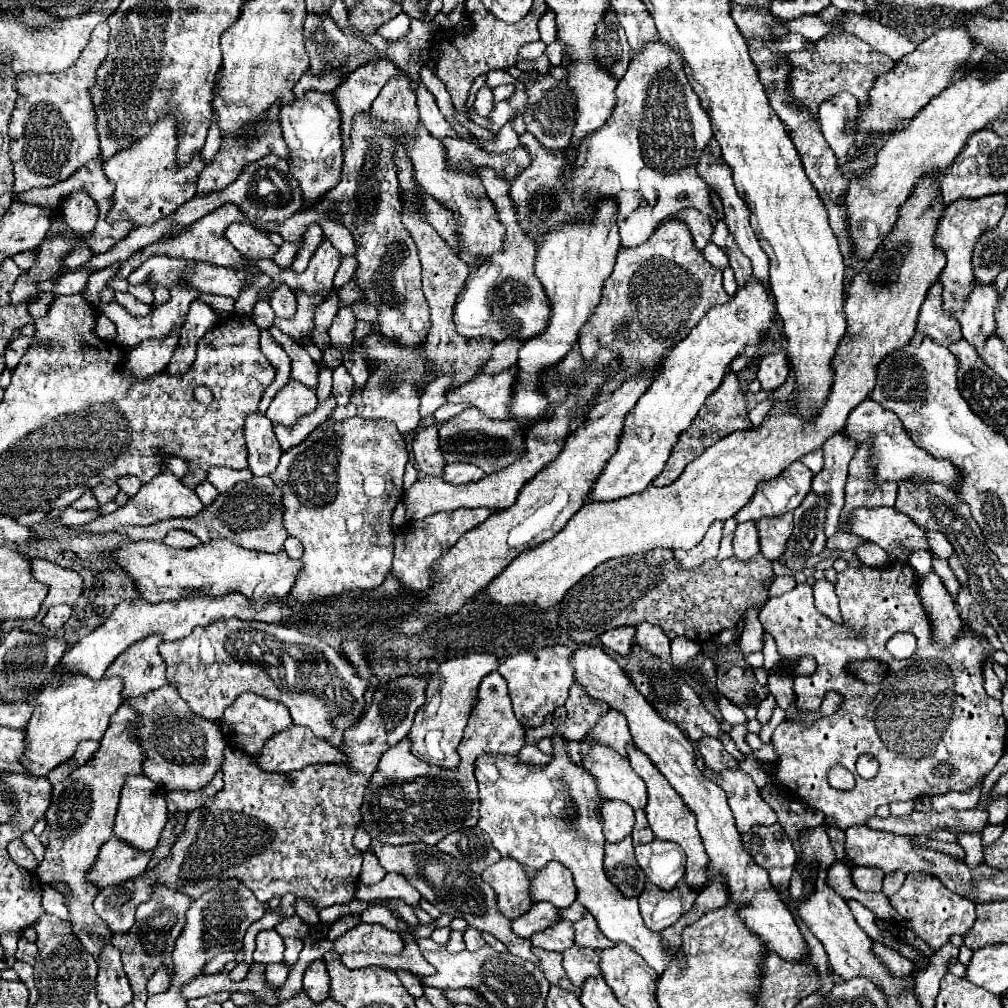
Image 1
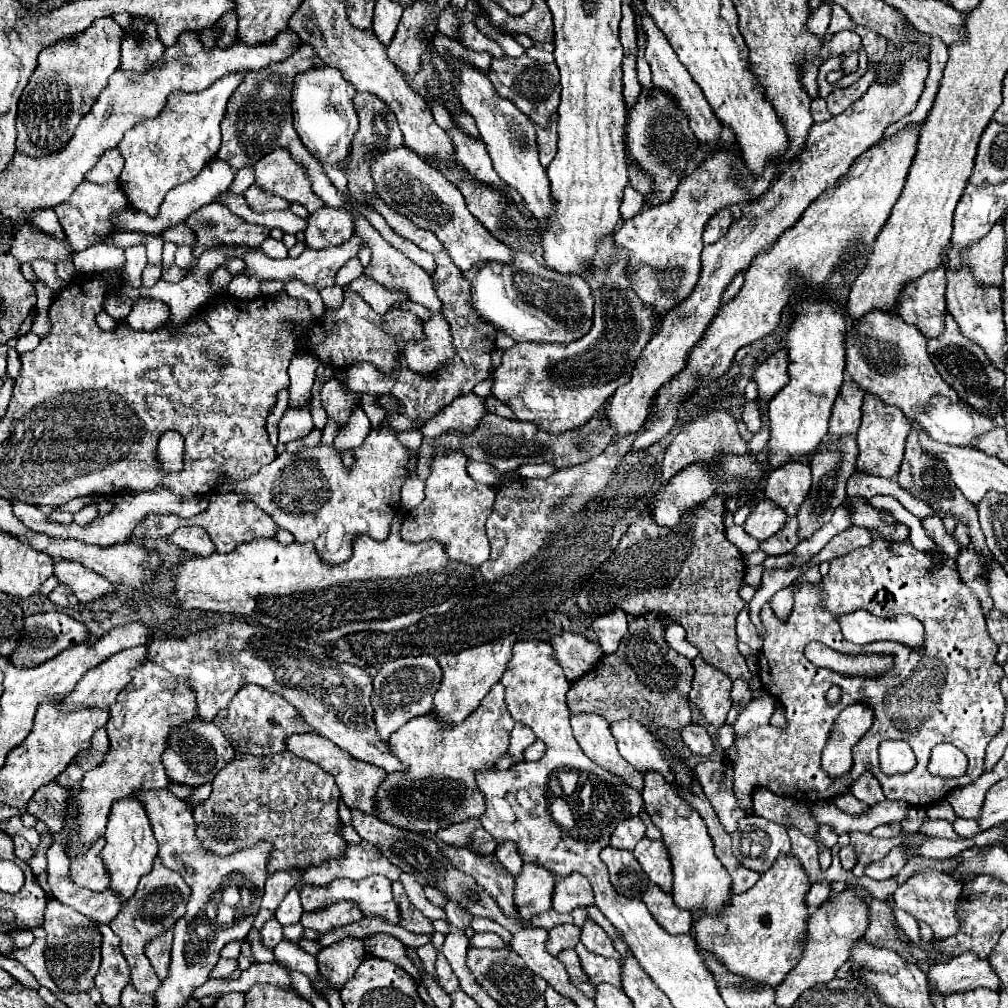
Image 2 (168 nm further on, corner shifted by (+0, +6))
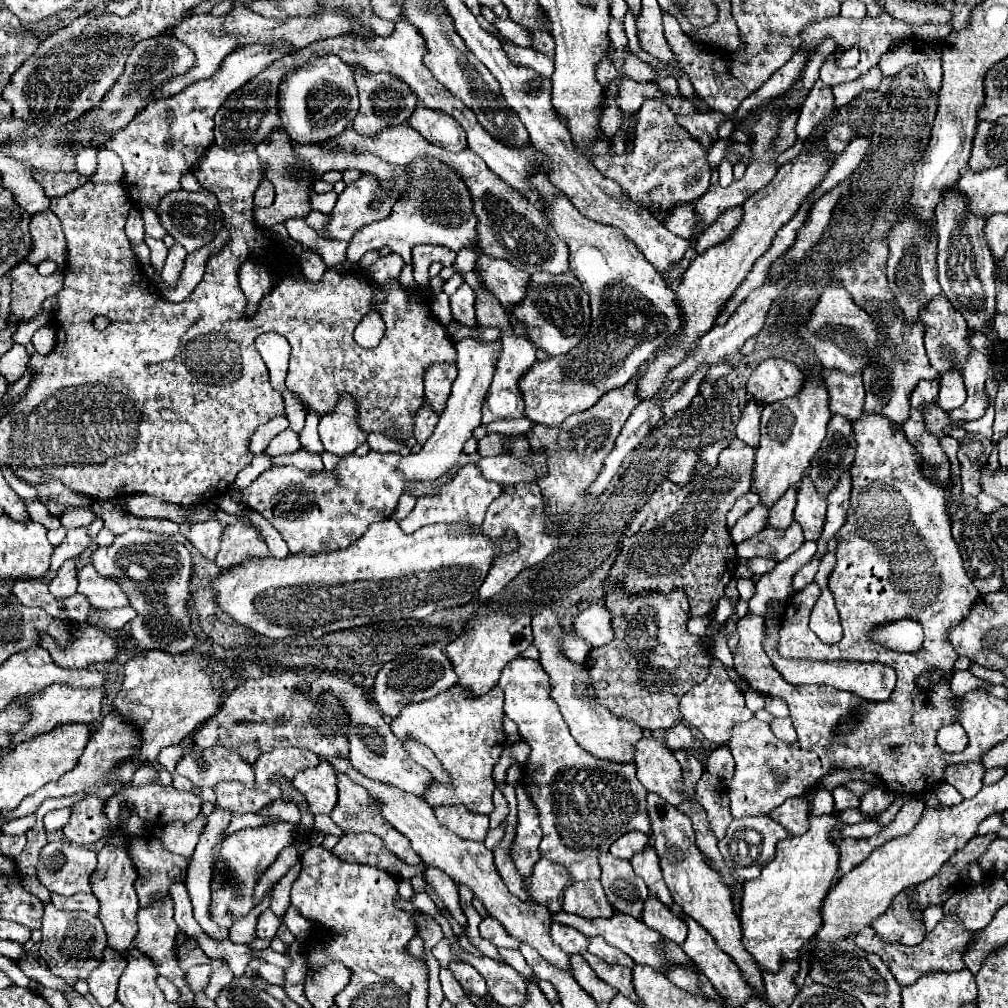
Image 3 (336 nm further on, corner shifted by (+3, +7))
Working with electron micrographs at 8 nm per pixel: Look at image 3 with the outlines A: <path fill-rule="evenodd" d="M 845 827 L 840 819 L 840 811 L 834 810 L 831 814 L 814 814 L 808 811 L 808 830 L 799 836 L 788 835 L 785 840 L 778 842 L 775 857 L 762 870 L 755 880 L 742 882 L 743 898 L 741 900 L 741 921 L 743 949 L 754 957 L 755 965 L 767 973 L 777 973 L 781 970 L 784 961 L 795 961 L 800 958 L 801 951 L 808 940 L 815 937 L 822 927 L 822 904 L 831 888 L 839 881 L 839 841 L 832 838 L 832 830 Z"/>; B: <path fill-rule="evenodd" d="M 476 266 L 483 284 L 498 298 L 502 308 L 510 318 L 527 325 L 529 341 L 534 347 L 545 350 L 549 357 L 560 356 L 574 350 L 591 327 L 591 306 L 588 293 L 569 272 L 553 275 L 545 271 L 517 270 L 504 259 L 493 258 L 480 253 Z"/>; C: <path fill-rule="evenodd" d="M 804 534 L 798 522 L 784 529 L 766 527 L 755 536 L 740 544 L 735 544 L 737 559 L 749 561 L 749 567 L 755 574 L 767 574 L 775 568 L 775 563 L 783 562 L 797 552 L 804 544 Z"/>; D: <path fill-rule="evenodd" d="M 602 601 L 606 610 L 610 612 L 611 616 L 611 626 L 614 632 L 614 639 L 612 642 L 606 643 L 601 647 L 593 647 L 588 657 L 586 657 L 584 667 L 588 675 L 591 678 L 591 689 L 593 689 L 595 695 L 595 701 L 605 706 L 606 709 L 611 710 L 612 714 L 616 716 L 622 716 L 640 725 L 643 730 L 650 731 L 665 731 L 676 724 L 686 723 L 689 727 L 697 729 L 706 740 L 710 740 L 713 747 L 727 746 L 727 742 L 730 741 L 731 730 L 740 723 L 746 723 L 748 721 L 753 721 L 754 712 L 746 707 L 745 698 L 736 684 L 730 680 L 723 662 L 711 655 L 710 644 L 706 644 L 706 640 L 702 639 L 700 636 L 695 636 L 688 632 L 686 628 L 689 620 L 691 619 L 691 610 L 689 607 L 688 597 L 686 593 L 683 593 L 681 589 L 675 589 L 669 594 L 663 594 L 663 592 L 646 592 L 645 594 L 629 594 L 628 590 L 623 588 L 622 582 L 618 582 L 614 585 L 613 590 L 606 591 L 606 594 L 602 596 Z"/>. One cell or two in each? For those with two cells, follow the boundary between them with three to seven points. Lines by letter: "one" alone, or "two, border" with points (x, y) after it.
A: one
B: two, border (532, 272), (526, 284), (525, 295), (522, 301), (510, 312), (511, 314)
C: two, border (749, 561), (753, 557), (761, 556), (770, 557), (775, 562)
D: two, border (711, 655), (705, 678), (697, 681), (678, 702), (679, 712), (684, 721)

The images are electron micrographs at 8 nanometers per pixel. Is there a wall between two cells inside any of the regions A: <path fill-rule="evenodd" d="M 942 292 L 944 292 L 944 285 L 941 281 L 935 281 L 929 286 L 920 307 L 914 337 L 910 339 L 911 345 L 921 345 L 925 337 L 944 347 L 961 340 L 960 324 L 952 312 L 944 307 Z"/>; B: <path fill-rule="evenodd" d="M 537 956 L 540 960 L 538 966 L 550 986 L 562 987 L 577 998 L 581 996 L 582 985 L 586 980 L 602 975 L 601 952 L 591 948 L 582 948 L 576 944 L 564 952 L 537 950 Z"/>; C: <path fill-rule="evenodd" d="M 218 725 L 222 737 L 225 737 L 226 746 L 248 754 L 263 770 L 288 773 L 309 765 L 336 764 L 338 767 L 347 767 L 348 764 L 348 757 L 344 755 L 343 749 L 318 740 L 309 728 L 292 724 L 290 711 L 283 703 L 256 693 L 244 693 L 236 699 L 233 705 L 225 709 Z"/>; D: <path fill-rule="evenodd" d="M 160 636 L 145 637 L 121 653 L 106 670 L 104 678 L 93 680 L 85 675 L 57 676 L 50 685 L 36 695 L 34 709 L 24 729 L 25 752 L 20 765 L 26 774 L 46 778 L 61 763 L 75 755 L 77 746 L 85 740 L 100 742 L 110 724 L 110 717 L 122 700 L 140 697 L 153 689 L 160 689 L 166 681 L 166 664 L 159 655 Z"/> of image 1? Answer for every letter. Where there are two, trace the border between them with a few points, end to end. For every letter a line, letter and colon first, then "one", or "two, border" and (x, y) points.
A: one
B: two, border (562, 952), (563, 959), (561, 964), (566, 975), (576, 986), (581, 988)
C: two, border (292, 725), (273, 735), (264, 744), (259, 754), (251, 757)
D: two, border (104, 678), (117, 677), (121, 681), (120, 697), (122, 699)

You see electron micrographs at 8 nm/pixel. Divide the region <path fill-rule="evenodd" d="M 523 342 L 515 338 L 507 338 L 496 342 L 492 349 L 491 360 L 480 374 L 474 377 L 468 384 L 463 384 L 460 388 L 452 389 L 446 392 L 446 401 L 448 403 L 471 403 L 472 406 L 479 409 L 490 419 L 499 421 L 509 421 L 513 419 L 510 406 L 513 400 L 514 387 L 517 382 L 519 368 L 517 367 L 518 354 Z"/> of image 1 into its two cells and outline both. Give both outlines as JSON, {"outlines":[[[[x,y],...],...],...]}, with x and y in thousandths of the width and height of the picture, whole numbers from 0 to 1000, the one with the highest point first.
{"outlines":[[[[503,335],[492,339],[488,346],[487,357],[480,362],[476,370],[493,371],[500,366],[505,366],[505,364],[512,362],[518,342],[519,339],[511,335]]],[[[513,362],[497,370],[476,370],[464,381],[442,389],[444,400],[467,400],[486,416],[505,418],[509,416],[506,403],[515,365]]]]}

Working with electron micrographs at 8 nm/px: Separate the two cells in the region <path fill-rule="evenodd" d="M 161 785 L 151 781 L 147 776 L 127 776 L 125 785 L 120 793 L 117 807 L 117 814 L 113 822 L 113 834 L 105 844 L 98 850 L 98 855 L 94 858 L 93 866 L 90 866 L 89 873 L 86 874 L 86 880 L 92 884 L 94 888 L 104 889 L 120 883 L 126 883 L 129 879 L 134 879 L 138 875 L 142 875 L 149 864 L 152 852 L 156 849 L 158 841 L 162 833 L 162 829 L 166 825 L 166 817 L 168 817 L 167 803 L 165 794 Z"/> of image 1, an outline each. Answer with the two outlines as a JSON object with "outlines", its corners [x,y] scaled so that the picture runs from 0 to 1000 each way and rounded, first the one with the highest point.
{"outlines":[[[[144,768],[126,770],[112,815],[113,829],[129,841],[137,842],[137,845],[152,845],[159,833],[161,822],[164,821],[165,811],[167,811],[165,787],[167,785],[163,785],[160,779],[150,775]]],[[[111,829],[97,843],[85,873],[98,882],[125,876],[144,865],[150,850],[151,845],[137,845]]]]}

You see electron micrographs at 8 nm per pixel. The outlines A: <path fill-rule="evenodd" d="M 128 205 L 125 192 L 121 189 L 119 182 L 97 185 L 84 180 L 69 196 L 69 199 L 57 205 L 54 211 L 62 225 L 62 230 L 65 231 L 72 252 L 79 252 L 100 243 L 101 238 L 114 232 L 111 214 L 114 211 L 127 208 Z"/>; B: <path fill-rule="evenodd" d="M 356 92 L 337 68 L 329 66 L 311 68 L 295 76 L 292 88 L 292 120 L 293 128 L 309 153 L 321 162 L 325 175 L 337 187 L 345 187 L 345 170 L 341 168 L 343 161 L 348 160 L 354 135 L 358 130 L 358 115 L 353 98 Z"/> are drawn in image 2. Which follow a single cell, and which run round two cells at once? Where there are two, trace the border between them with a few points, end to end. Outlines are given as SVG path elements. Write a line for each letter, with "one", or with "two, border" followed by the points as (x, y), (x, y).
A: one
B: one

